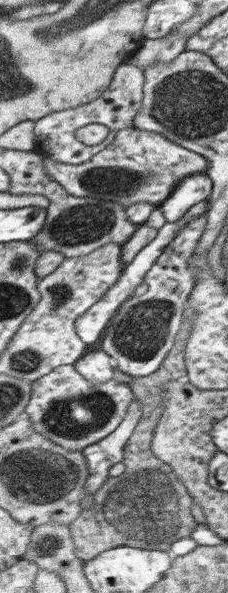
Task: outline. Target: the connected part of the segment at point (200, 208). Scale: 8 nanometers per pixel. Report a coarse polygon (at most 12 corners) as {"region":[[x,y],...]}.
{"region":[[207,201],[165,223],[127,263],[123,277],[77,321],[85,345],[103,339],[119,307],[185,223],[205,215]]}

